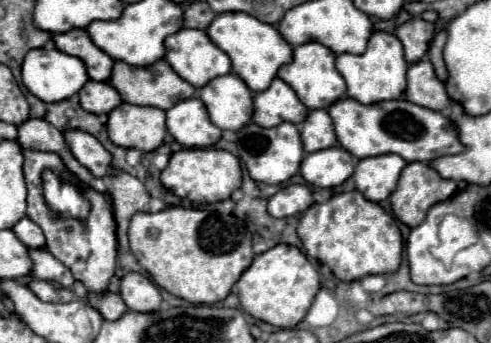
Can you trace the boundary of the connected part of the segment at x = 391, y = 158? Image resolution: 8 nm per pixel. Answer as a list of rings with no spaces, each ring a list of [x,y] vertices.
[[[377,155],[361,159],[353,173],[357,191],[375,203],[387,199],[393,193],[399,173],[405,165],[407,163],[399,155]]]

